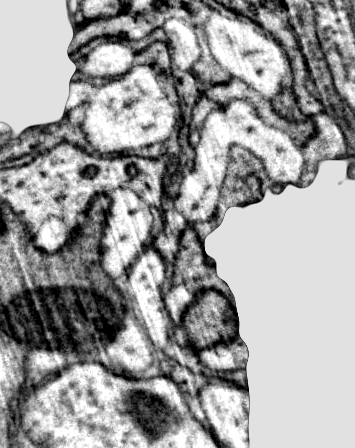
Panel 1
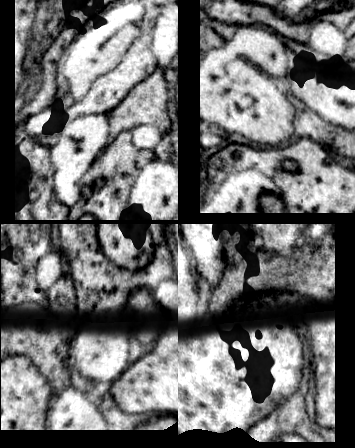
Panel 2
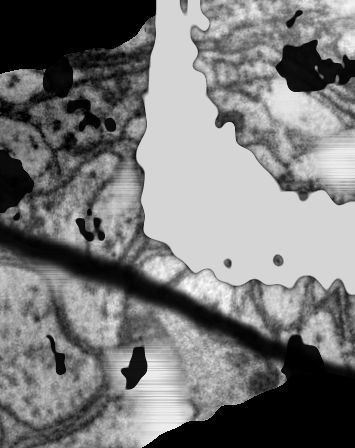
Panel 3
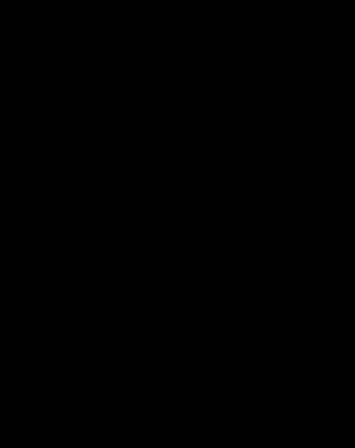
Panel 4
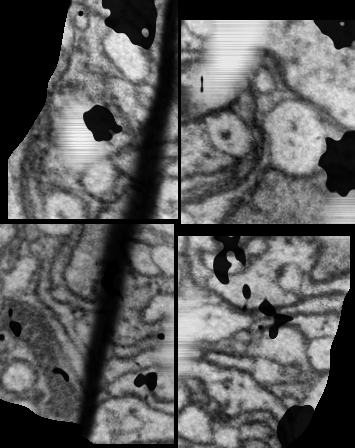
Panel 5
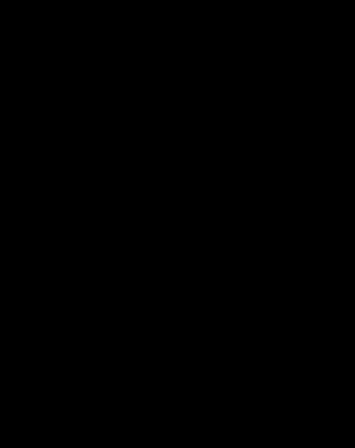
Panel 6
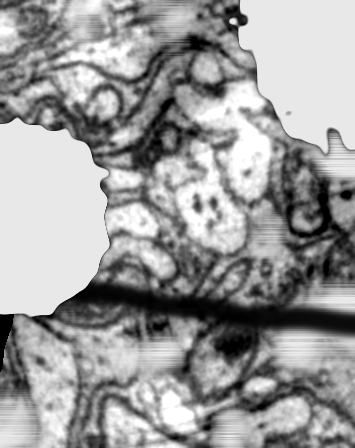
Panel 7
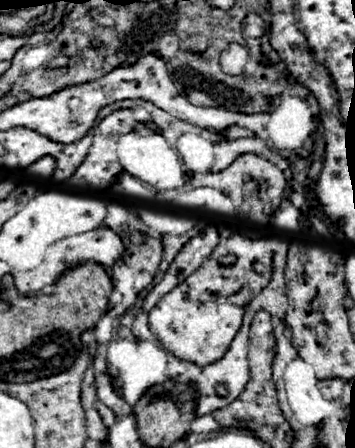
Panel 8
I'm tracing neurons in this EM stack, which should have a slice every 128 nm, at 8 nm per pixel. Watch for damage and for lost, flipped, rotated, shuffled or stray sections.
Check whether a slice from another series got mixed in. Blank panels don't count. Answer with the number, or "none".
none

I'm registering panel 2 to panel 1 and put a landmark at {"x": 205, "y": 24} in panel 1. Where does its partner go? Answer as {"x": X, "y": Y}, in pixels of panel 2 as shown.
{"x": 147, "y": 5}

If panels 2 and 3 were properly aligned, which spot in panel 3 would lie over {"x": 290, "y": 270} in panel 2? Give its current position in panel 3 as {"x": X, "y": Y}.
{"x": 200, "y": 343}

